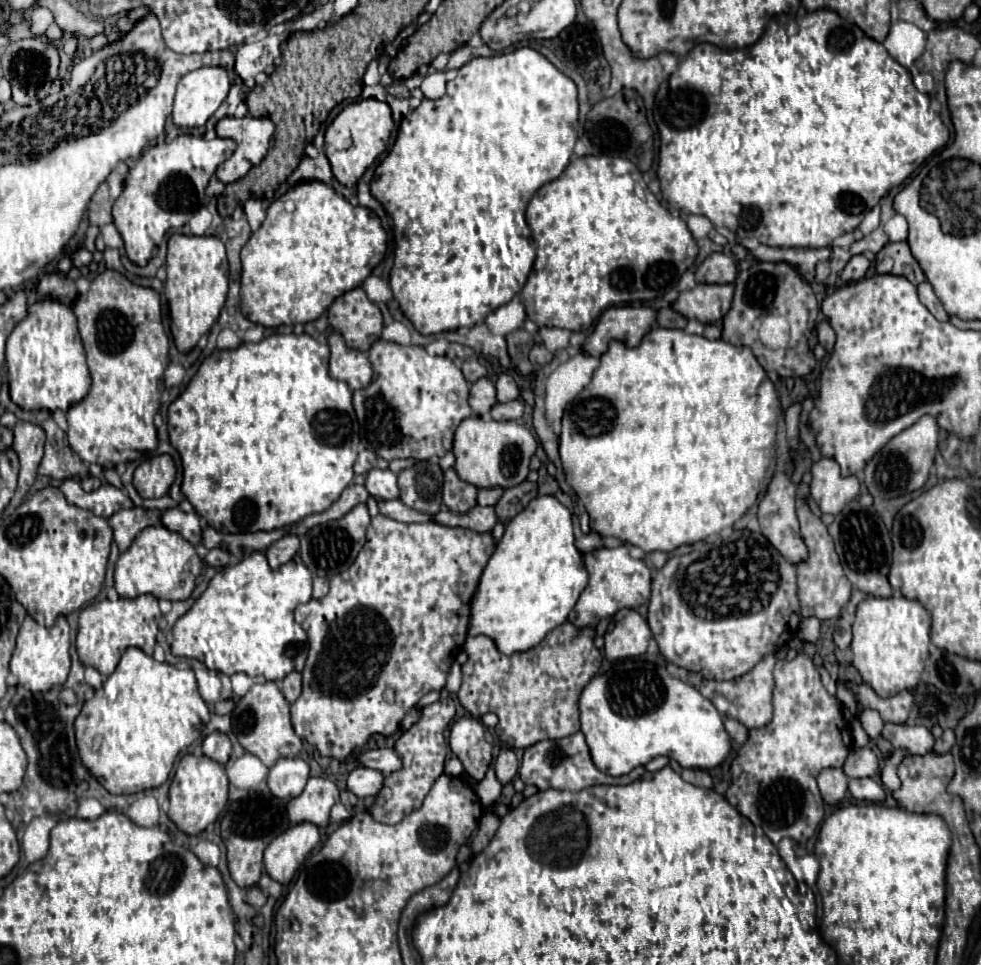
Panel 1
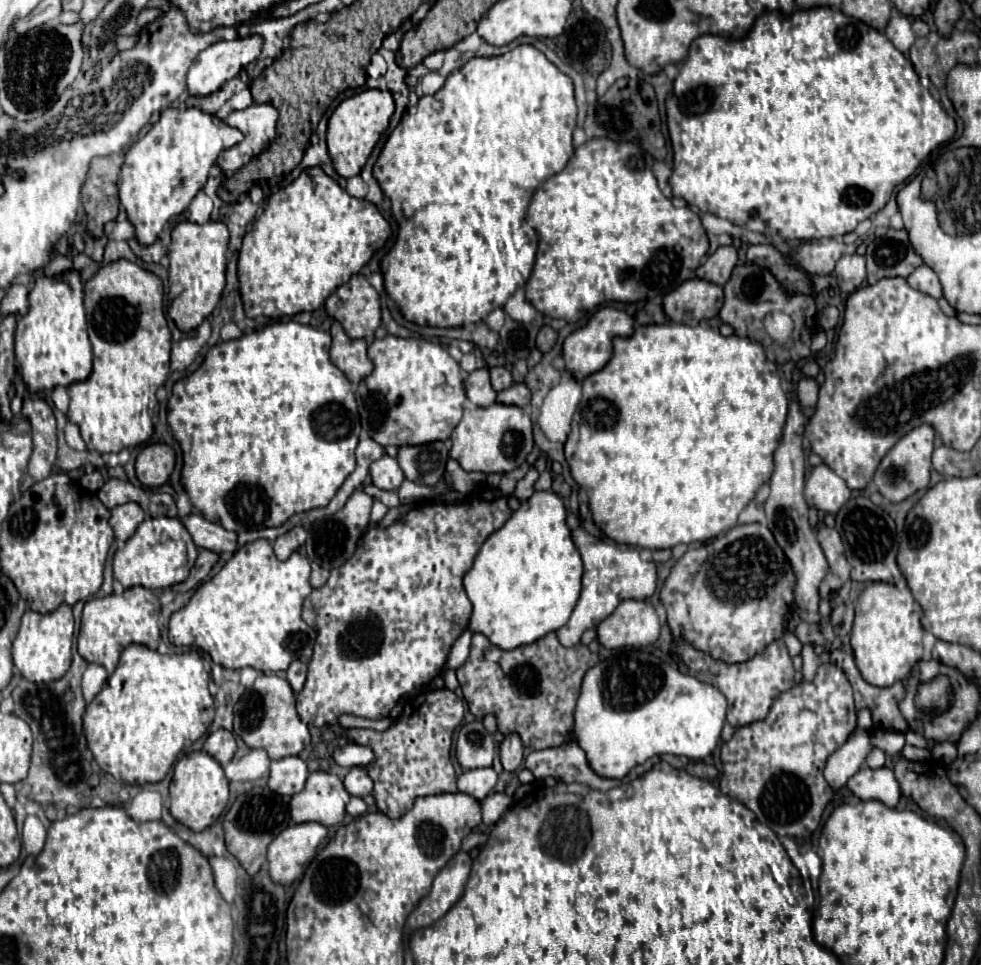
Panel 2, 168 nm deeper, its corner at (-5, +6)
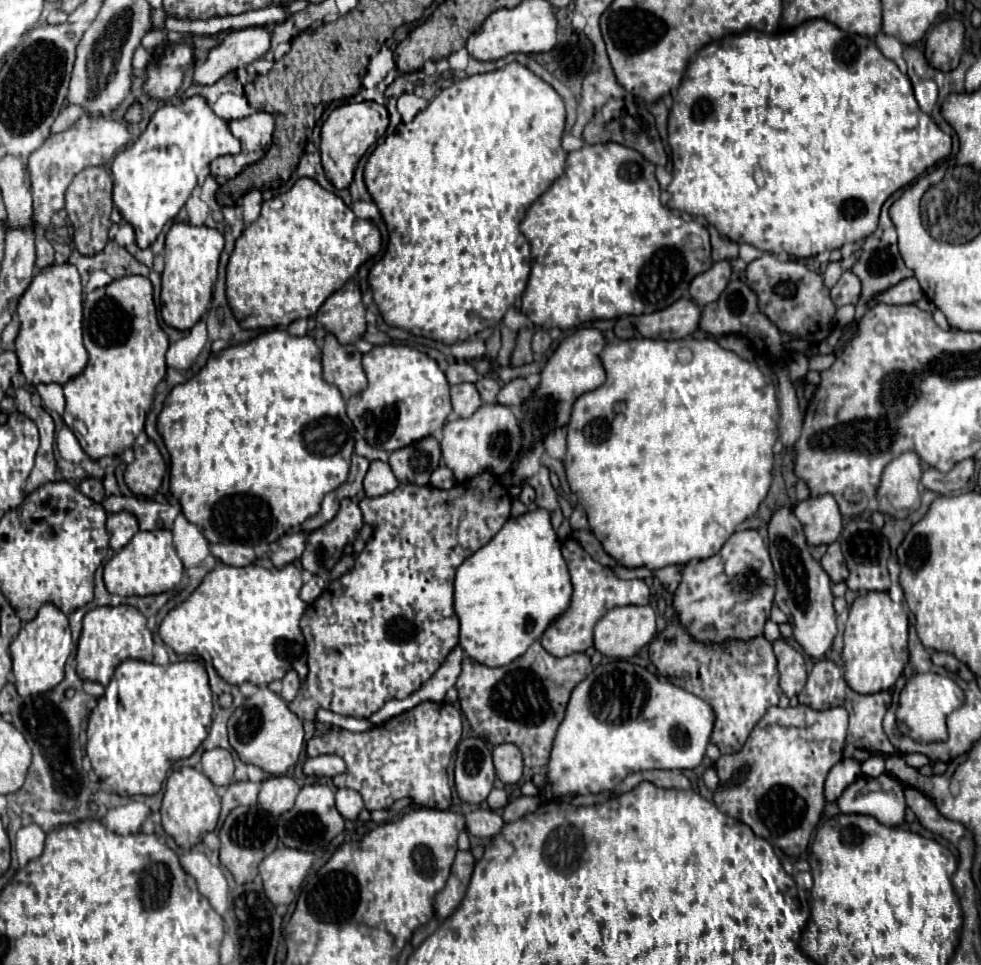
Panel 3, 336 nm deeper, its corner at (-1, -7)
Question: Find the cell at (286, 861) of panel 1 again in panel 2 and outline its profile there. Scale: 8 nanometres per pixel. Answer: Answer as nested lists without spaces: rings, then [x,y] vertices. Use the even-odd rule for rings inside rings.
[[[300,823],[286,827],[268,845],[268,867],[274,883],[290,885],[300,875],[304,865],[314,857],[318,845],[326,839],[328,829],[320,823]]]

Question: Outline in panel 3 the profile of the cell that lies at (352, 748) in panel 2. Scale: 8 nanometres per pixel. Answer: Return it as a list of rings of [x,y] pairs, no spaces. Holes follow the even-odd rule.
[[[316,756],[316,758],[308,758],[304,764],[304,774],[306,776],[336,776],[342,774],[346,770],[346,764],[340,756]]]

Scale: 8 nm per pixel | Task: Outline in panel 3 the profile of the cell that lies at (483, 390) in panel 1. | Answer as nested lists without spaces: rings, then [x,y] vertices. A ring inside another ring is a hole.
[[[468,382],[458,384],[458,386],[452,386],[450,388],[450,398],[452,398],[454,412],[460,418],[472,416],[482,406],[482,400],[480,400],[480,394],[478,394],[476,386],[474,384],[468,384]]]

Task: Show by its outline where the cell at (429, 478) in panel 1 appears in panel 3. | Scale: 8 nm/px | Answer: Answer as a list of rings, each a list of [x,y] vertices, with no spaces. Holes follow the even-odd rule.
[[[426,436],[408,448],[392,452],[388,464],[398,482],[426,486],[430,482],[430,474],[440,464],[440,444],[434,436]]]

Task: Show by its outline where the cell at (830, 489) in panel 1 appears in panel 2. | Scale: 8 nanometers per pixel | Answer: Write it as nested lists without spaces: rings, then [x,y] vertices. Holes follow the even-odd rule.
[[[818,465],[812,469],[804,497],[810,507],[816,507],[818,511],[826,511],[836,515],[838,509],[850,499],[850,487],[842,477],[838,477],[828,465]]]

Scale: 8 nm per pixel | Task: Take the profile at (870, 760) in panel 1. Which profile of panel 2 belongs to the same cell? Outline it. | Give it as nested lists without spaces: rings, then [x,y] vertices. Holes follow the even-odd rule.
[[[872,747],[872,751],[870,751],[870,753],[868,753],[868,757],[866,757],[866,765],[868,765],[868,767],[872,767],[872,769],[880,769],[880,767],[884,767],[884,761],[886,761],[884,751],[880,751],[880,749]]]

